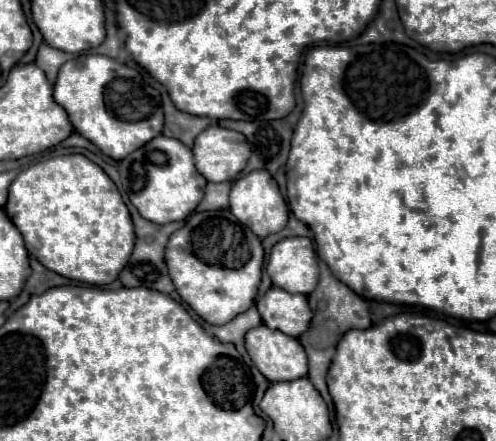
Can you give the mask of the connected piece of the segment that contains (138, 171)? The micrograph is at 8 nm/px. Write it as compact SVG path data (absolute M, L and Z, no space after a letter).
M160 135L152 139L148 145L130 153L124 161L120 161L120 179L122 191L128 195L132 205L140 211L140 215L152 223L172 223L186 219L202 201L206 179L198 173L194 165L192 149L182 141Z

